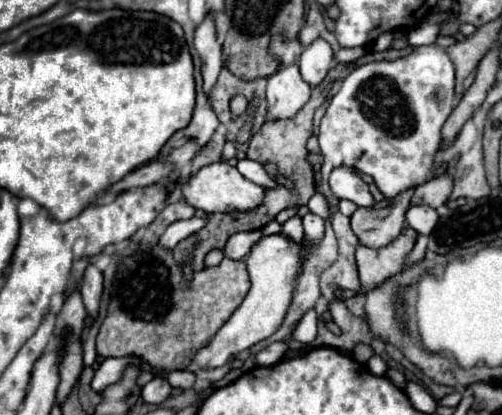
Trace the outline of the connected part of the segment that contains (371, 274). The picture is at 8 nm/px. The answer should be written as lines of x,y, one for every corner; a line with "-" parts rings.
404,227
400,237
396,237
396,241
392,241
392,245
386,245
384,249
368,249
366,245
358,245
356,265
358,265
362,287
358,292
337,288
334,296
337,299
346,299
358,293
364,293
376,285
384,283
388,277
396,275
398,271
402,271
404,257
412,251
416,237
418,237
418,233
414,229

